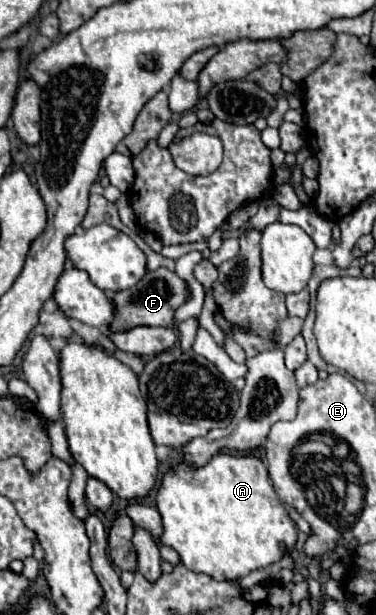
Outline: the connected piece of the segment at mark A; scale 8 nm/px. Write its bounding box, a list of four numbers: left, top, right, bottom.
[158,455,298,581]

